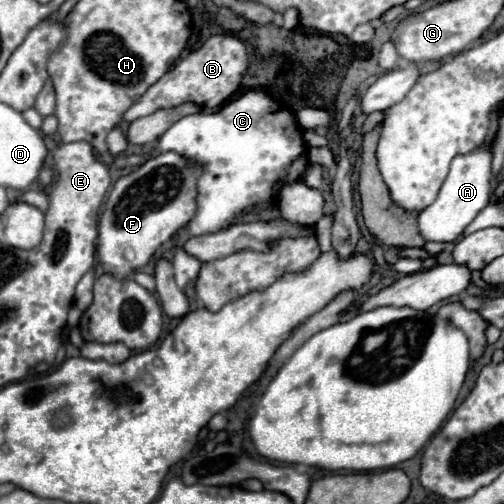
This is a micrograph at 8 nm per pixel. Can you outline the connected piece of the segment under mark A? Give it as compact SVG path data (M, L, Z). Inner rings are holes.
M480 144L468 154L458 154L452 164L450 172L436 196L436 200L420 212L418 228L426 240L436 242L450 242L456 240L464 228L478 216L478 212L488 206L490 202L490 178L492 178L492 144Z

